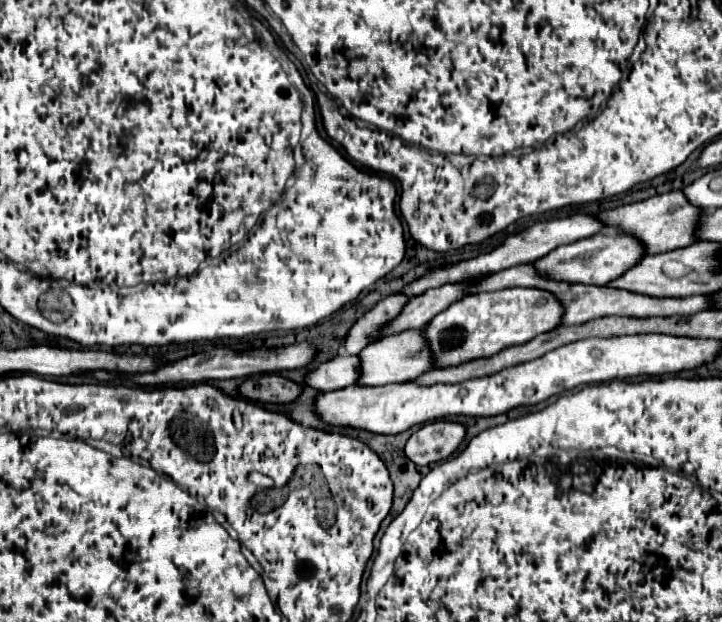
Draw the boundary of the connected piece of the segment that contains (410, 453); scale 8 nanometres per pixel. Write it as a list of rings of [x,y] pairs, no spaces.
[[[434,421],[420,427],[408,439],[404,453],[416,465],[428,465],[448,459],[464,439],[464,427],[450,421]]]

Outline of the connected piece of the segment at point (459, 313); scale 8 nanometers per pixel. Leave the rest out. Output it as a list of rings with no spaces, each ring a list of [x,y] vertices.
[[[512,287],[494,293],[468,295],[452,303],[440,315],[432,317],[422,331],[426,335],[424,339],[432,355],[432,367],[446,369],[496,355],[498,351],[512,345],[528,343],[540,333],[556,329],[560,319],[562,319],[562,305],[554,295],[536,289]]]

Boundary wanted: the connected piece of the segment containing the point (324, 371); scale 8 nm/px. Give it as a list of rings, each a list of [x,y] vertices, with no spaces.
[[[340,353],[334,359],[316,367],[314,371],[308,371],[304,375],[304,385],[316,391],[336,391],[356,383],[358,367],[360,367],[360,361],[356,355]]]

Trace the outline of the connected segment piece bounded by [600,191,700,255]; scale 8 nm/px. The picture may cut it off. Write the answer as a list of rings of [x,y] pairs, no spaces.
[[[682,191],[654,195],[646,201],[622,205],[612,211],[600,211],[600,219],[604,219],[604,223],[608,223],[610,227],[618,231],[632,231],[636,233],[636,239],[644,239],[644,247],[648,247],[648,255],[672,251],[672,249],[688,247],[696,243],[694,231],[698,227],[698,215],[700,215],[700,209],[690,205]]]

